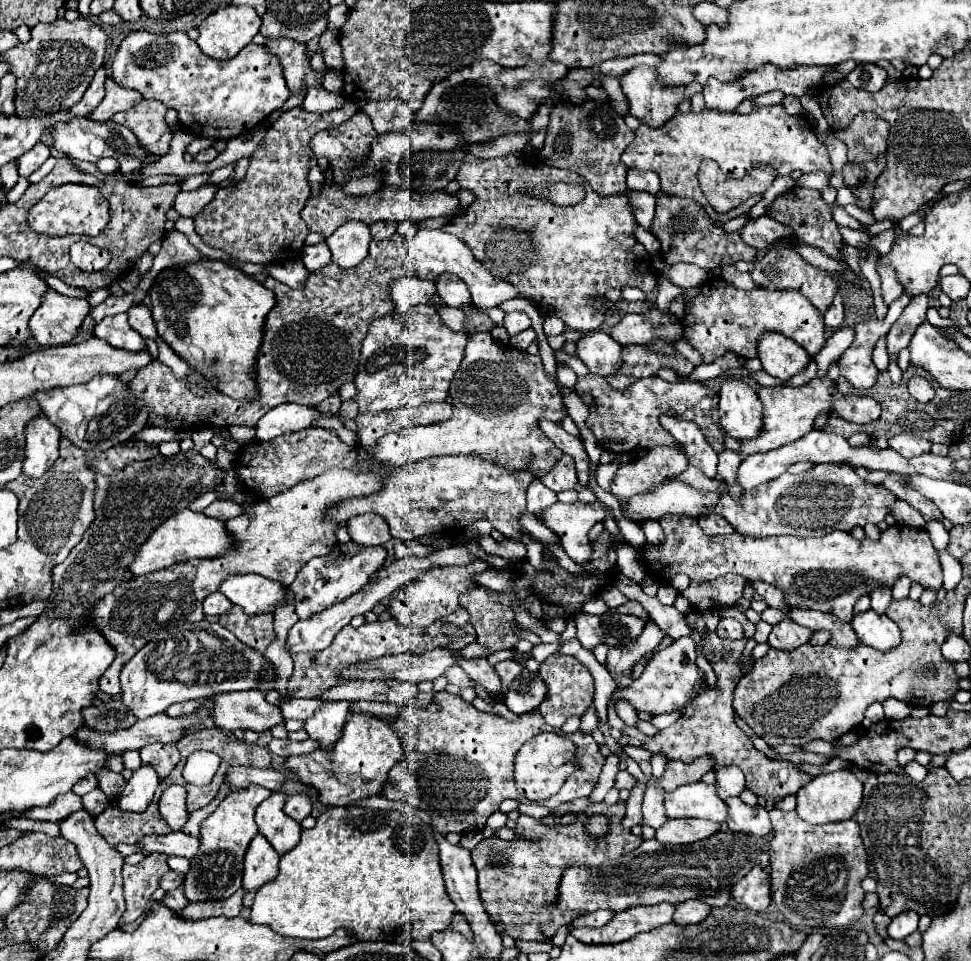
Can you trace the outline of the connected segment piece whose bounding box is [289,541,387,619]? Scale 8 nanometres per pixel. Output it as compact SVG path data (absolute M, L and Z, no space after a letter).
M349 541L349 543L337 543L335 549L331 549L331 553L311 559L299 571L293 585L289 585L289 591L295 593L295 613L299 615L299 619L311 619L317 613L359 593L373 579L373 575L383 567L385 557L387 551L381 545L363 547L355 541Z

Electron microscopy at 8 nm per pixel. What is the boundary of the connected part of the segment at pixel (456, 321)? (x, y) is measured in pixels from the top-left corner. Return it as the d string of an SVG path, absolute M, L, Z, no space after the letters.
M443 307L439 309L439 317L441 321L453 329L453 331L463 331L463 333L469 333L467 327L465 327L465 321L467 321L467 315L461 311L461 309L453 309L453 307Z

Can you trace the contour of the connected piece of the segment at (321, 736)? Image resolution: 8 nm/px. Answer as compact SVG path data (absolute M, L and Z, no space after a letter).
M333 701L315 711L311 719L305 721L305 731L313 741L319 743L319 749L331 751L339 741L343 725L347 723L347 701Z

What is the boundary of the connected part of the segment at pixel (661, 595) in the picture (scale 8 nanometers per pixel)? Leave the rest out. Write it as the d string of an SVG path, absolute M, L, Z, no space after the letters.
M661 583L656 596L661 603L671 606L674 604L677 595L678 592L670 584Z

